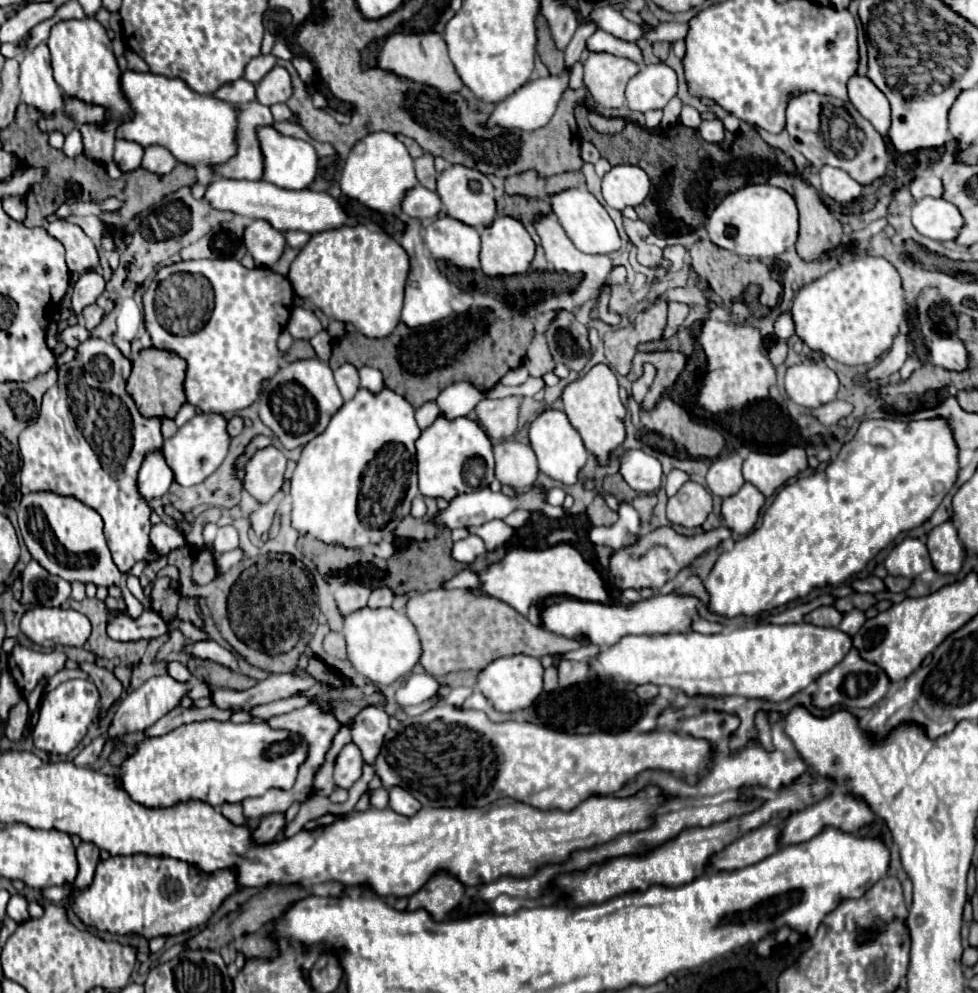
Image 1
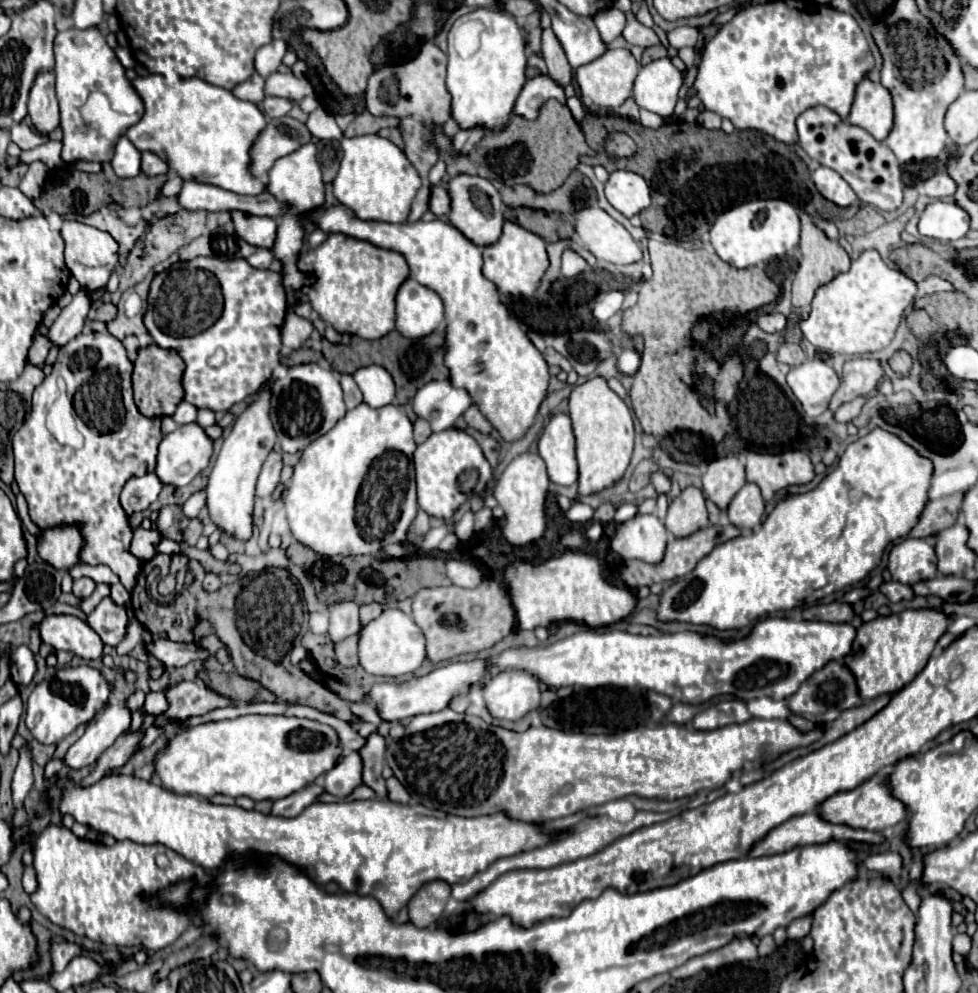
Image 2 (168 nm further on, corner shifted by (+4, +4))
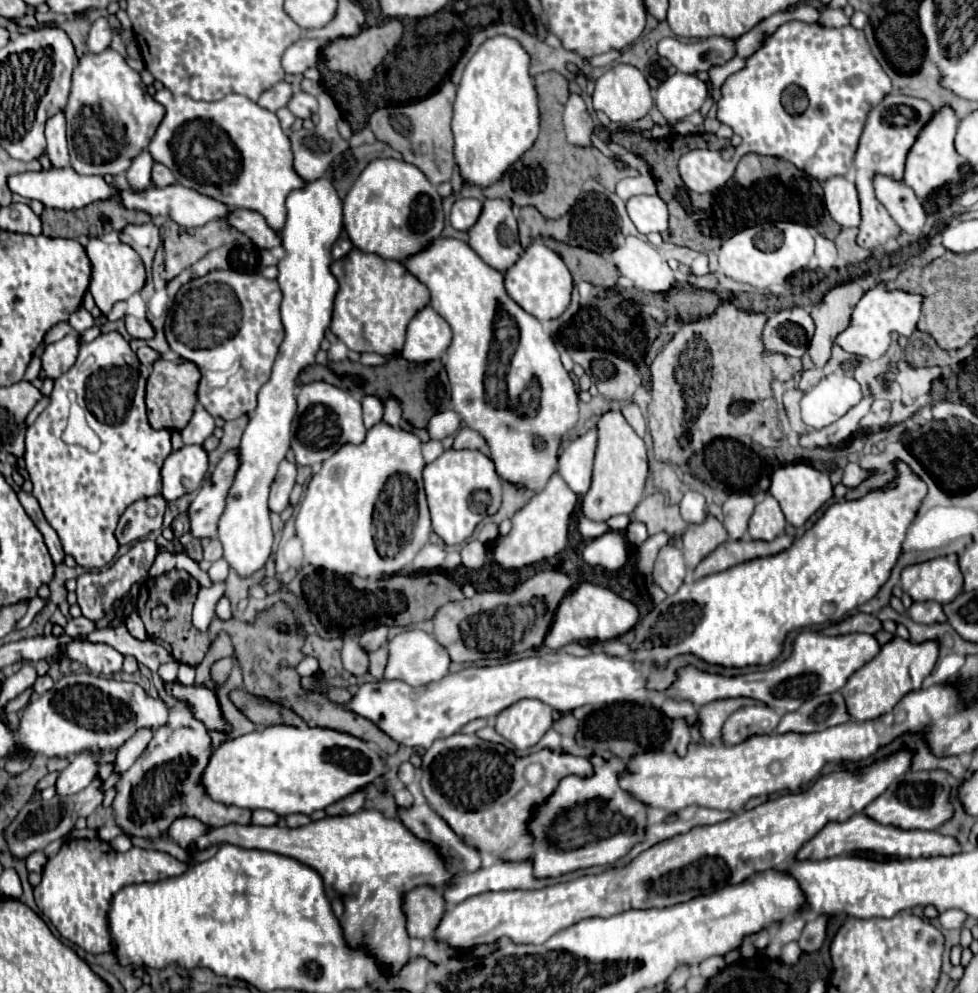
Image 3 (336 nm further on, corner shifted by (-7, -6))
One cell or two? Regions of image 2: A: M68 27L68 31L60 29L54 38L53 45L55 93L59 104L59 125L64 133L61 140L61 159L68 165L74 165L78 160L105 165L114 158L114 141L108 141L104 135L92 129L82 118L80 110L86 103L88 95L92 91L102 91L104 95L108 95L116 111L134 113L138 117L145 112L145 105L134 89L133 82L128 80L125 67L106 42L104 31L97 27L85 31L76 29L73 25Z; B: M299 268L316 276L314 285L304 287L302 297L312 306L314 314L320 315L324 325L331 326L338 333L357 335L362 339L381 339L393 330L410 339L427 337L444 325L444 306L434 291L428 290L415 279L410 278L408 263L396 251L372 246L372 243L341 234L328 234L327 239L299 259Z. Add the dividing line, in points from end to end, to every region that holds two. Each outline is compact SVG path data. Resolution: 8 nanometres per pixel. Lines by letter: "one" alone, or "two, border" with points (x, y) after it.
A: one
B: two, border (409, 278), (396, 292), (394, 310), (395, 329)

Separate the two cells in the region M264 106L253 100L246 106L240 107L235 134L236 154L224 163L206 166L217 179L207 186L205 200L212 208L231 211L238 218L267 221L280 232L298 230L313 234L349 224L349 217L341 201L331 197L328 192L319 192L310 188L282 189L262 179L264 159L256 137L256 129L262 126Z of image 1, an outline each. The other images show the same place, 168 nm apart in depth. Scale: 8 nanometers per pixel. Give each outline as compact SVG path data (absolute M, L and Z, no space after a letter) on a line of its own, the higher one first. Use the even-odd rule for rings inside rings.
M253 100L240 107L235 134L236 154L224 163L206 166L216 178L249 181L262 179L264 159L256 129L262 126L264 106Z
M217 178L215 182L207 186L205 200L212 208L231 211L238 218L267 221L280 232L298 230L313 234L326 231L326 229L336 229L336 227L350 223L341 201L331 197L328 192L319 192L310 190L310 188L282 189L282 187L276 187L273 183L268 183L263 179L249 181L247 179Z

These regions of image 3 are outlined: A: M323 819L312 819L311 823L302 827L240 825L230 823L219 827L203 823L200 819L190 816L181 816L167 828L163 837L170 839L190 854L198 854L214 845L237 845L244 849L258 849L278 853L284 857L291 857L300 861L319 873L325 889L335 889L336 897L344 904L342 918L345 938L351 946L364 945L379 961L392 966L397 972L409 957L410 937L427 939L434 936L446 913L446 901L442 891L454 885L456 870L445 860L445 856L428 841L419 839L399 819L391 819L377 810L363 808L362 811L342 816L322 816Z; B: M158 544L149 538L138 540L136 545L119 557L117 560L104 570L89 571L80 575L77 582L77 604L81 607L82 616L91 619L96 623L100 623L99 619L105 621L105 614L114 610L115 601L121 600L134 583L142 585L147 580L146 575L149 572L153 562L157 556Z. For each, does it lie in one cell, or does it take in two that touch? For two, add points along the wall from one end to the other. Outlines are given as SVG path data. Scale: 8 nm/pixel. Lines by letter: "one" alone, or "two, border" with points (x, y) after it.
A: two, border (441, 892), (433, 886), (419, 885), (403, 898), (402, 909), (406, 914), (409, 937)
B: one

